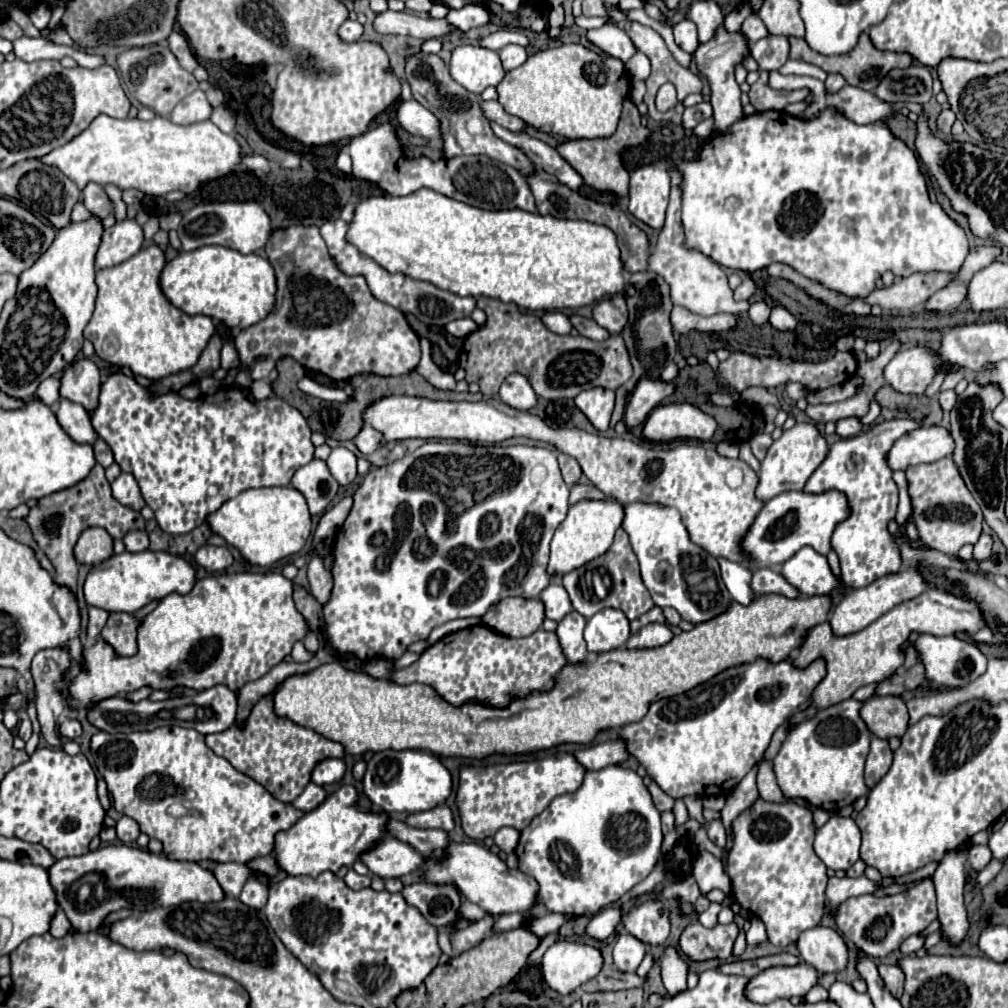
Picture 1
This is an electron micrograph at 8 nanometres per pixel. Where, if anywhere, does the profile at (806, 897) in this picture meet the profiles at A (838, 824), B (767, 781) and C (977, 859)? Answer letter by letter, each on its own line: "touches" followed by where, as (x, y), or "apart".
A: touches (815, 851)
B: touches (772, 801)
C: apart

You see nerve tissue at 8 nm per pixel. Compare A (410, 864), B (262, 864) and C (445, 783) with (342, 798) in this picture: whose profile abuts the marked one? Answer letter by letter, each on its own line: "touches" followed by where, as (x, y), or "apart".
A: touches (373, 848)
B: touches (277, 861)
C: touches (380, 810)

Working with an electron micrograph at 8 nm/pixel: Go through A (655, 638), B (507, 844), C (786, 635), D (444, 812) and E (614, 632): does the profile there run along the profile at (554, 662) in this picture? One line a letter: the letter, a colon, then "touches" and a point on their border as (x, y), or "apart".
A: apart
B: apart
C: touches (475, 700)
D: apart
E: apart

